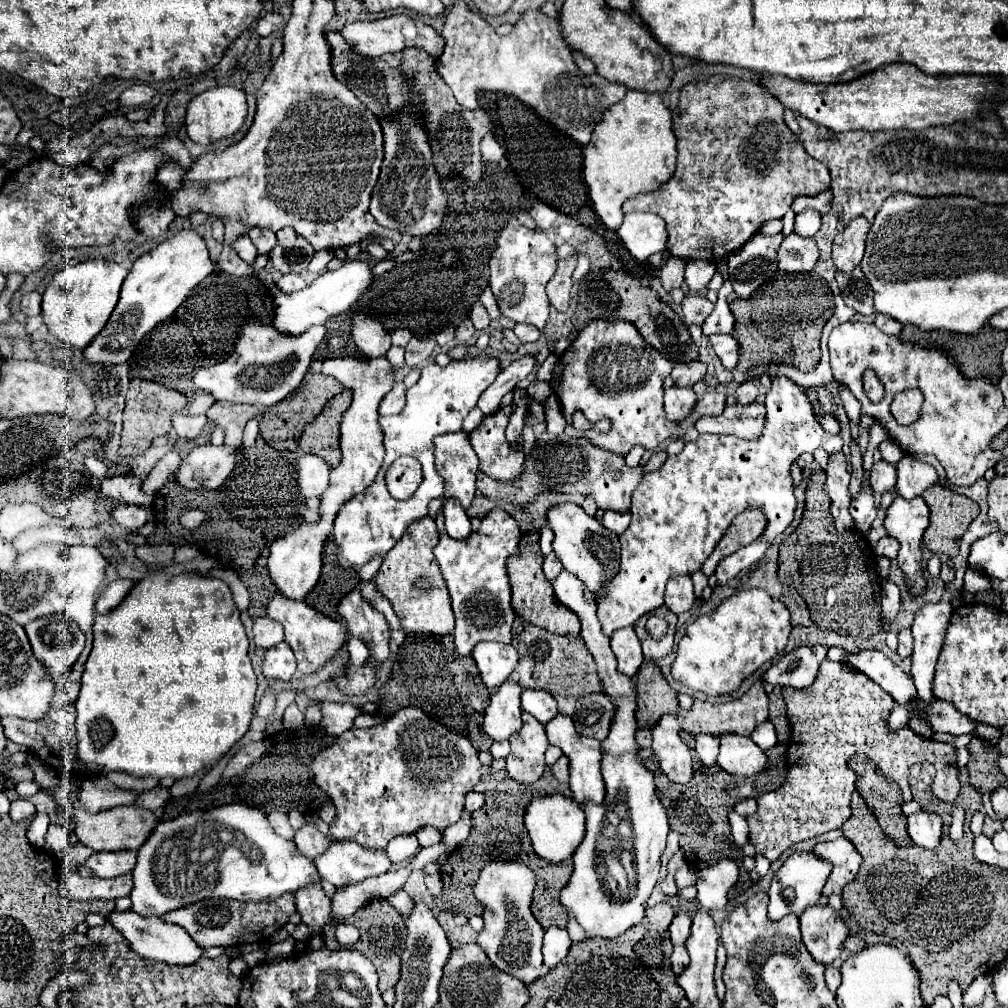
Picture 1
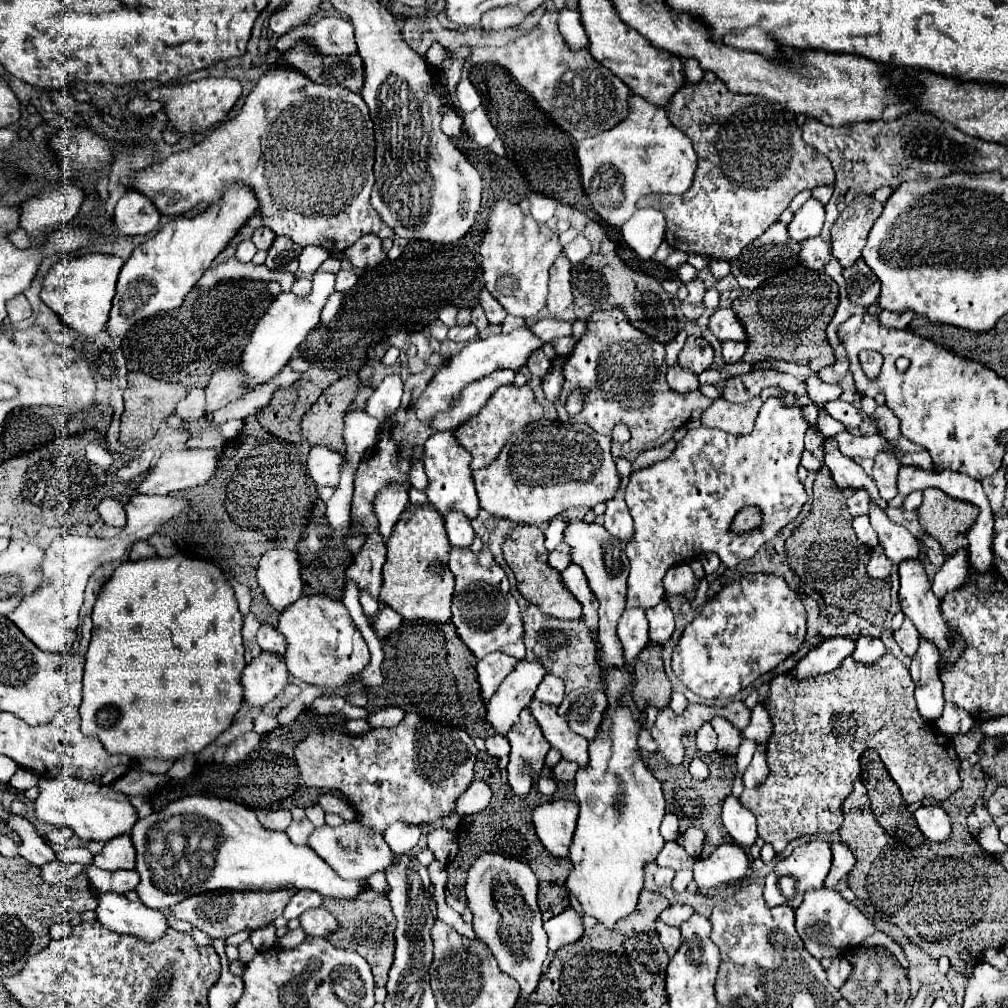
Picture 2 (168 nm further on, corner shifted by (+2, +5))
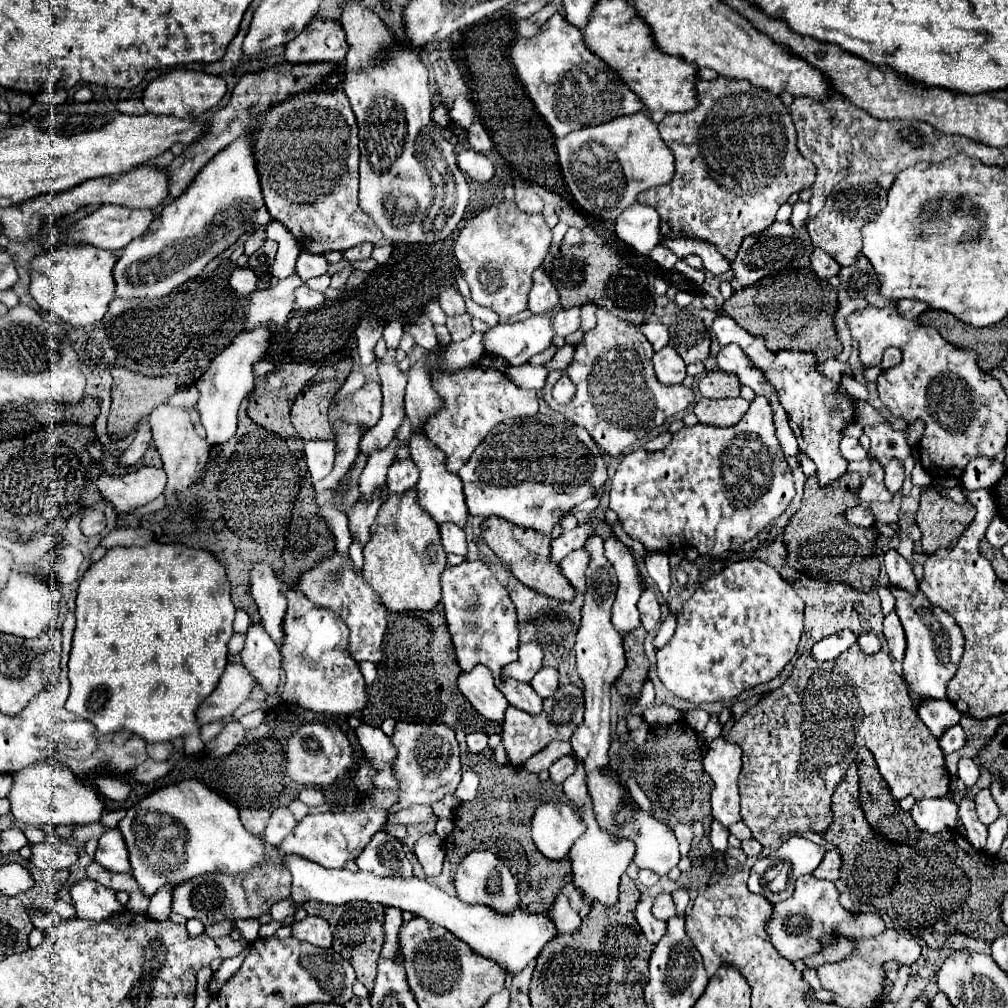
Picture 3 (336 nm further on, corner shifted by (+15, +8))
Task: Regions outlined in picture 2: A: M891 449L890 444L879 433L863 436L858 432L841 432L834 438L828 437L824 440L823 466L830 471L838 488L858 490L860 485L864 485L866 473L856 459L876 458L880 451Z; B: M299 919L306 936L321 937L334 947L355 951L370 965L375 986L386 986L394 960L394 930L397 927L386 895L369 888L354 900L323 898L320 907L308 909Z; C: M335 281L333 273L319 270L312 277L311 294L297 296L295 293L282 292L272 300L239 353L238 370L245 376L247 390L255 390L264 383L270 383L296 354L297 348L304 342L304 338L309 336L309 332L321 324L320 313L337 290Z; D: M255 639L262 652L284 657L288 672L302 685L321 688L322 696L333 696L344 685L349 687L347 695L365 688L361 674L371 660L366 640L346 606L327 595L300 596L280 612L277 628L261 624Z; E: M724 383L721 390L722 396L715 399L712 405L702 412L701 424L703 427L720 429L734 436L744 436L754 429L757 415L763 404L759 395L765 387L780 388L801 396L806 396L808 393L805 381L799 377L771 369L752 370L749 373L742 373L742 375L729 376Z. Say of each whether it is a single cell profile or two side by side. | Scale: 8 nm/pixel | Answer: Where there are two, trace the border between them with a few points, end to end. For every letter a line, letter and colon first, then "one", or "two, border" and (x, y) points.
A: two, border (835, 437), (837, 447), (844, 454), (855, 459)
B: two, border (320, 906), (325, 908), (338, 923), (337, 929), (326, 938)
C: one
D: two, border (277, 627), (277, 630), (286, 642), (284, 656)
E: two, border (758, 396), (749, 398), (742, 403), (729, 402), (721, 397)

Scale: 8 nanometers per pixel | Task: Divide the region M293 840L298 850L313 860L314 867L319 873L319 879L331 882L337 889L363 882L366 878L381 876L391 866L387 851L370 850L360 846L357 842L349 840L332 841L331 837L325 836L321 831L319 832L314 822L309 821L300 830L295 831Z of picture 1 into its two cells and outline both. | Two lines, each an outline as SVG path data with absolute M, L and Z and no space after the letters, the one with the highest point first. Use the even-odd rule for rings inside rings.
M310 821L300 830L295 831L293 840L298 850L313 861L320 854L324 854L329 848L329 843L333 842L331 837L319 832L315 823Z
M333 841L329 848L314 858L321 881L331 882L337 889L378 877L391 866L385 850L370 850L357 842Z

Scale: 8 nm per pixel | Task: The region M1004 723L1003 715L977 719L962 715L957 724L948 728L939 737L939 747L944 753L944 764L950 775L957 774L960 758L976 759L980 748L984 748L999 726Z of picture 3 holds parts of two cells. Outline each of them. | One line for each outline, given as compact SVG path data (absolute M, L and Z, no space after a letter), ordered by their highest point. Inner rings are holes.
M962 715L958 722L965 732L966 742L962 748L944 755L944 764L950 775L957 774L960 758L966 756L976 759L980 748L984 748L992 736L997 733L999 726L1004 723L1003 715L991 716L986 719L977 719L973 716Z
M959 723L948 726L948 728L939 737L939 747L941 751L946 754L951 754L965 745L966 737L963 728Z

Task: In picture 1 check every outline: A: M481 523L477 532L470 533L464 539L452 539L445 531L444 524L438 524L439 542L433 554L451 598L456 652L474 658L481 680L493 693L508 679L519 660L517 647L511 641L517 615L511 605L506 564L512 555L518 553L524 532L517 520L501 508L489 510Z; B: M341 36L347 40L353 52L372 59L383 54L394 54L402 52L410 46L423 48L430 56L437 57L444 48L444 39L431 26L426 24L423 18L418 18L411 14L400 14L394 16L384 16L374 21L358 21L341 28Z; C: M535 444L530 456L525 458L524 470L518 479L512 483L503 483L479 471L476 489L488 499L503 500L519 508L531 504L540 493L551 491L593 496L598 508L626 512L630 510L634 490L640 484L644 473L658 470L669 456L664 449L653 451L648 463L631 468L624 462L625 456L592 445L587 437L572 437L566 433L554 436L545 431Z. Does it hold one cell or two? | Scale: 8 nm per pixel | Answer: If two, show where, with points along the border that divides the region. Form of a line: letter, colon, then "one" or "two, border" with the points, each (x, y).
A: two, border (511, 642), (480, 640), (472, 648), (471, 654)
B: one
C: one

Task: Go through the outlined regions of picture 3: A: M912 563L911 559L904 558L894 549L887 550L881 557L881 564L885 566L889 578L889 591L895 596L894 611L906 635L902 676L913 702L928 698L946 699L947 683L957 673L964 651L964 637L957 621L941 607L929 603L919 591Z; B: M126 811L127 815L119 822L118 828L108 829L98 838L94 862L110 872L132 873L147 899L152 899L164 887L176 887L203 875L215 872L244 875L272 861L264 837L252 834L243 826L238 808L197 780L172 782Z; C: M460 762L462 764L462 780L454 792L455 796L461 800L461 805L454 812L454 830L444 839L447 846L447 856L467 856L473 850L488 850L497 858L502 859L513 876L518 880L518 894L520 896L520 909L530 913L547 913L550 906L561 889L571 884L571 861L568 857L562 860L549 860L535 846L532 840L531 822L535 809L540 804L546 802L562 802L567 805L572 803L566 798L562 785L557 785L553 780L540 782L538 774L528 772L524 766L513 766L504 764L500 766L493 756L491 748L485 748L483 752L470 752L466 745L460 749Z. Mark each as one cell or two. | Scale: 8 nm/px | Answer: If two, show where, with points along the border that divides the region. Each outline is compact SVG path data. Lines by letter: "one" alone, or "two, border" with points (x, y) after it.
A: two, border (889, 584), (902, 586), (909, 591), (917, 590)
B: two, border (118, 828), (128, 851), (128, 862), (132, 872)
C: two, border (462, 771), (472, 770), (479, 777), (476, 795), (470, 801), (462, 803)

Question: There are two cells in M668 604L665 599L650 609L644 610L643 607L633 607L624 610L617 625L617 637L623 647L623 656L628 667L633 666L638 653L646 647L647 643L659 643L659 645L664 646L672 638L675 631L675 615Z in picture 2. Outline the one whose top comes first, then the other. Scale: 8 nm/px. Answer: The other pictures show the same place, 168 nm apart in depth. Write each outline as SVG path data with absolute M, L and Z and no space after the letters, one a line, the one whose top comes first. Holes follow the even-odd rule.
M665 599L658 605L645 610L649 624L649 642L664 646L674 633L675 615Z
M643 607L625 609L617 625L617 637L623 647L623 656L628 667L649 643L649 624Z

